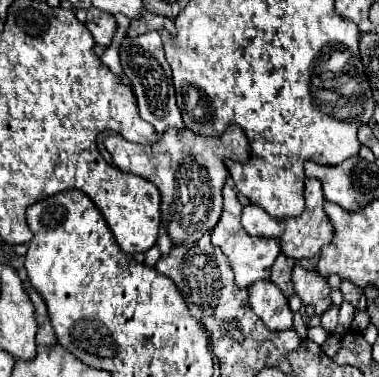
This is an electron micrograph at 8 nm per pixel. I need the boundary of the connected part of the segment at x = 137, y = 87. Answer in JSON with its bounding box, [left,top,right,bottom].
[119,31,185,135]

